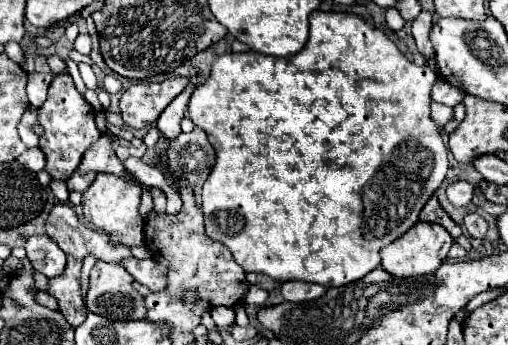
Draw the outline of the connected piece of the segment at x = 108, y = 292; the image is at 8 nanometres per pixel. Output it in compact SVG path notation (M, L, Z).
M98 260L90 272L86 308L110 320L146 318L144 298L132 288L134 278L120 266Z

